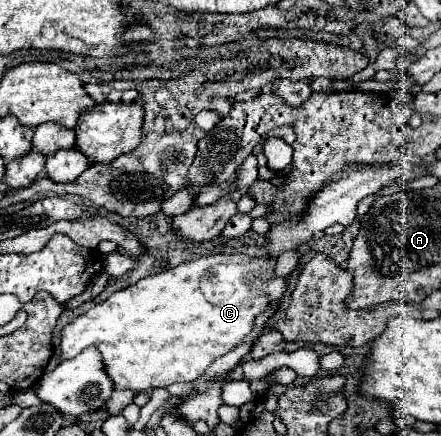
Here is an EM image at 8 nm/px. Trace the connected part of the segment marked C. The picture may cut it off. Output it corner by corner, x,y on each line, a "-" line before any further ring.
240,253
200,257
116,291
104,303
94,305
84,315
76,317
60,333
58,355
60,361
66,361
94,345
102,355
104,371
114,389
130,389
134,393
194,381
214,359
240,345
242,339
252,331
254,317
260,315
268,303
284,295
286,279
276,277
274,263
266,261
264,257
248,257

